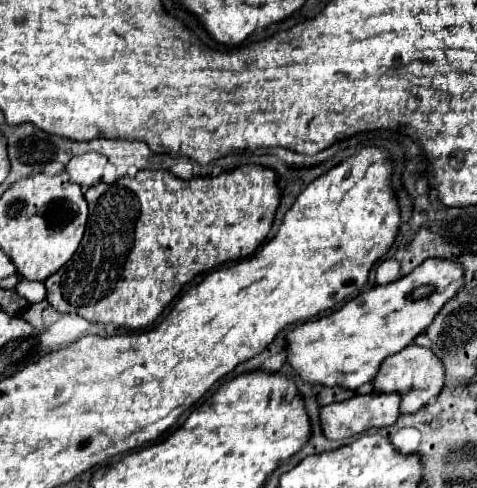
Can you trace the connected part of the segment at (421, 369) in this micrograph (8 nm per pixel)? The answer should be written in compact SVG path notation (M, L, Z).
M408 345L400 353L388 357L382 363L382 369L378 371L378 377L374 379L376 391L398 391L402 395L400 411L402 413L414 413L422 409L430 399L438 397L446 385L446 367L442 361L432 353L430 347L418 347L418 345Z

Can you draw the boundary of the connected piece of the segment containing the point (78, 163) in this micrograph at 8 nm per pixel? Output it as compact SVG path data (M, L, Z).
M88 151L84 155L72 157L70 163L66 165L66 171L68 171L72 183L78 183L84 189L88 189L88 187L100 183L106 163L108 163L108 159L102 153Z

